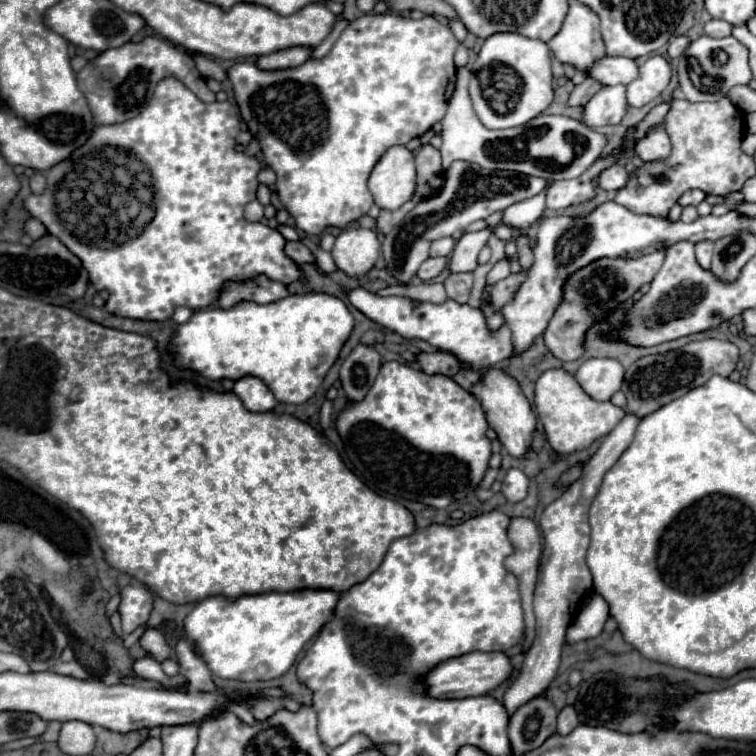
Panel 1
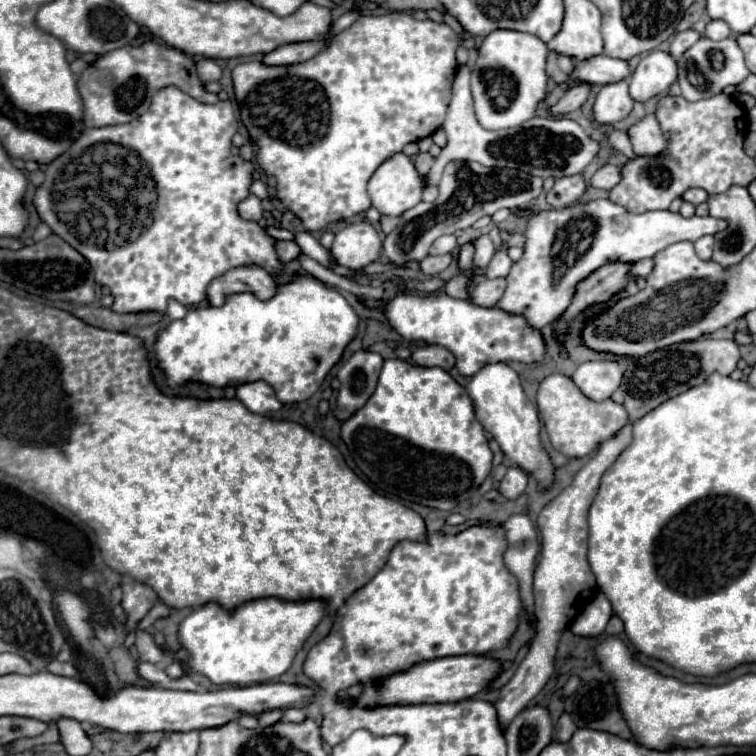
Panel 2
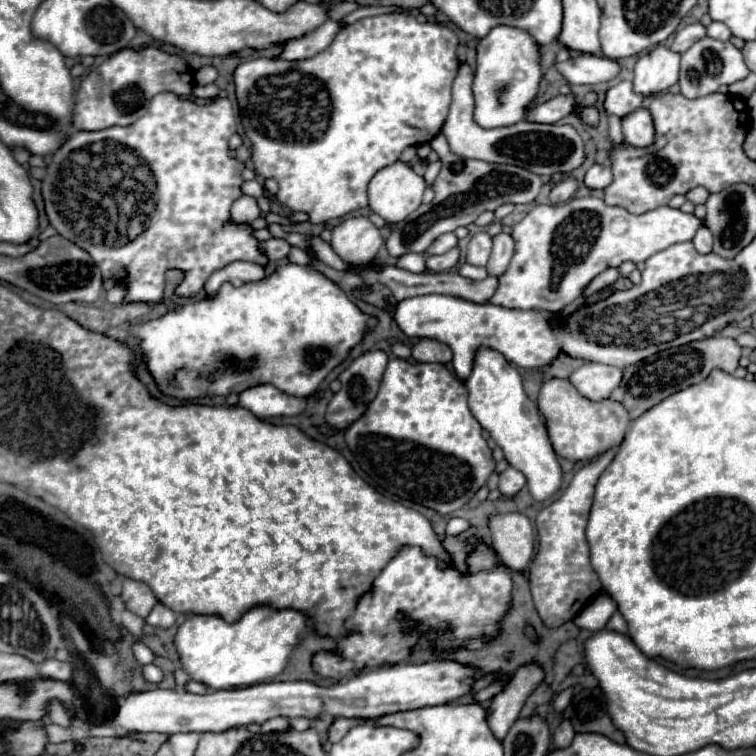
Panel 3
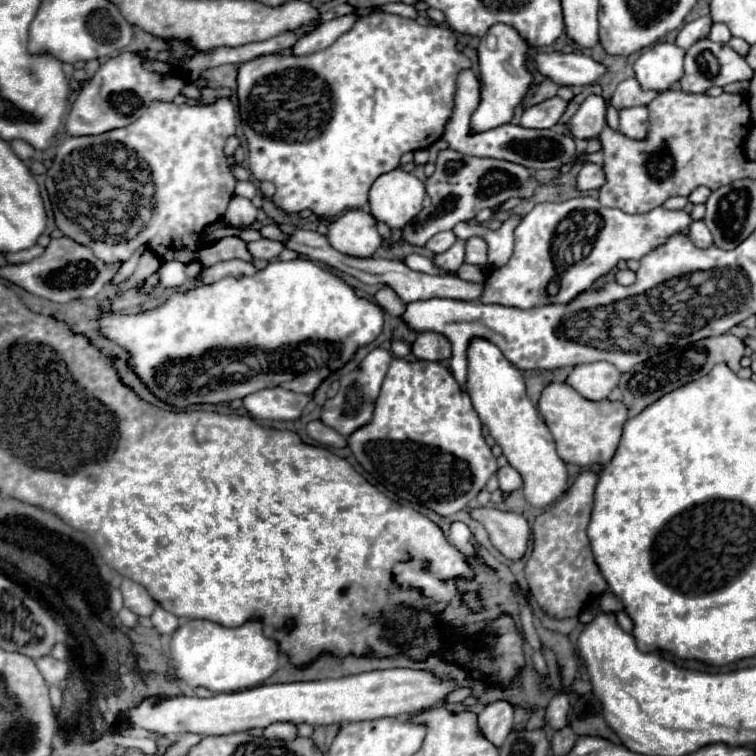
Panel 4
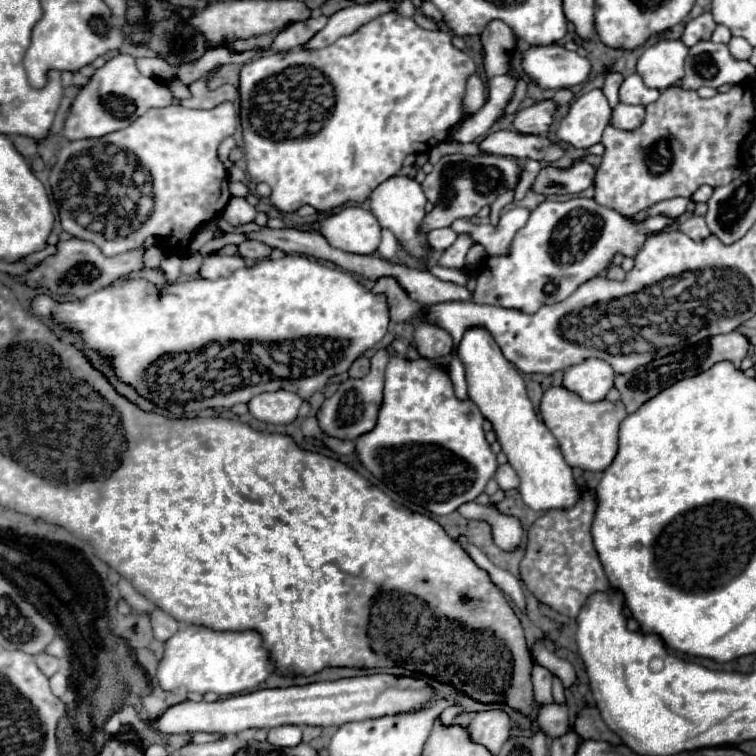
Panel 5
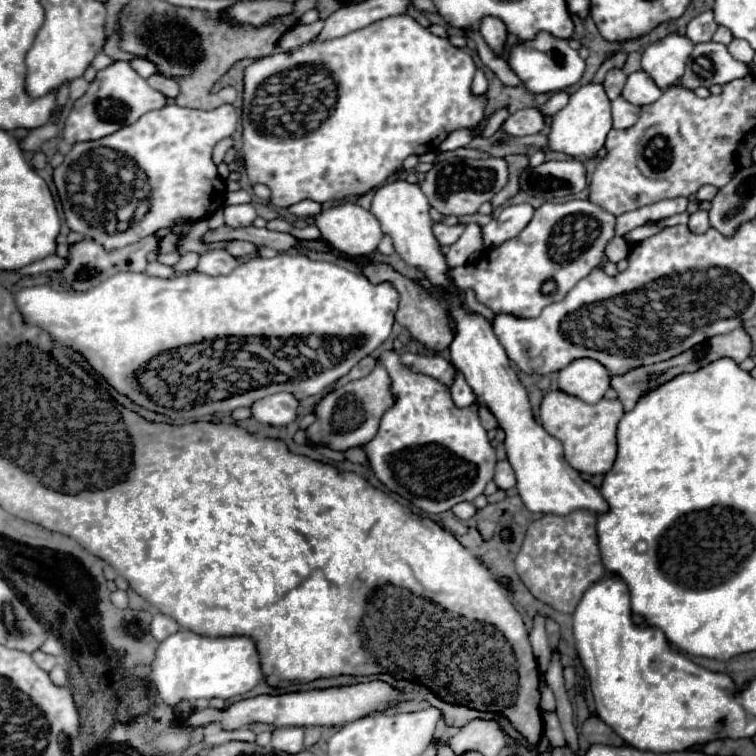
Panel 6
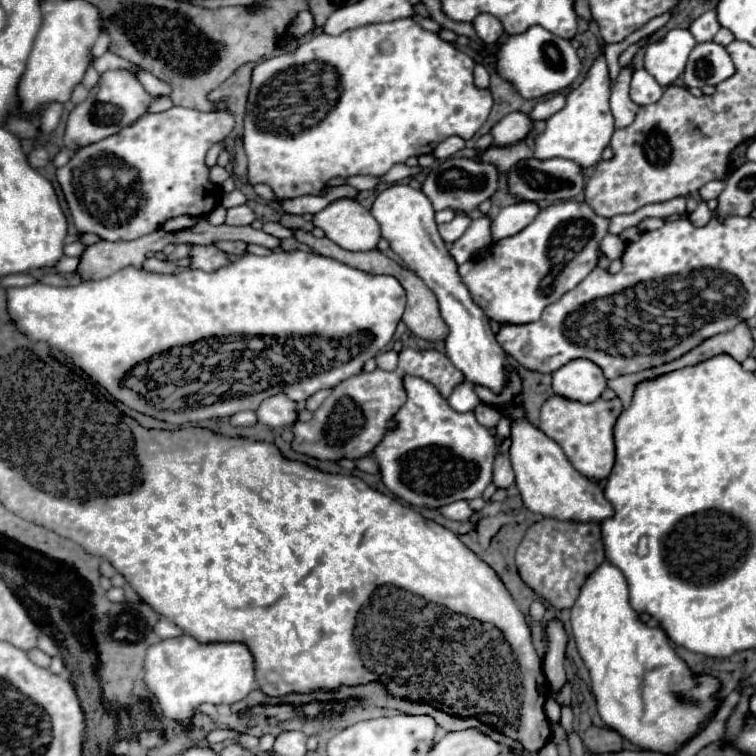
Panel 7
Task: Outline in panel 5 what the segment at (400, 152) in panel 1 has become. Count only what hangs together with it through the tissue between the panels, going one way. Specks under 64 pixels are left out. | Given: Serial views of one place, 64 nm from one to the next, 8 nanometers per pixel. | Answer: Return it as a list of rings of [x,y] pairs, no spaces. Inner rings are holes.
[[[392,176],[384,184],[380,184],[372,194],[370,194],[370,210],[378,218],[382,228],[388,228],[400,246],[416,260],[422,260],[428,256],[428,238],[426,232],[422,232],[420,224],[426,216],[426,196],[422,192],[422,186],[416,180],[410,180],[406,176]]]

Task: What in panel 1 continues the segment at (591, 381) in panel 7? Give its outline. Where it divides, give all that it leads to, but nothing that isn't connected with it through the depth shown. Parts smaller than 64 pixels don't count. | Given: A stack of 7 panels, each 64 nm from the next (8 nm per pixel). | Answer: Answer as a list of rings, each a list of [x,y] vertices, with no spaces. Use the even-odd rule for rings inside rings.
[[[596,358],[586,360],[576,370],[576,380],[584,388],[584,392],[594,400],[610,400],[610,396],[620,390],[624,380],[624,368],[618,360]]]

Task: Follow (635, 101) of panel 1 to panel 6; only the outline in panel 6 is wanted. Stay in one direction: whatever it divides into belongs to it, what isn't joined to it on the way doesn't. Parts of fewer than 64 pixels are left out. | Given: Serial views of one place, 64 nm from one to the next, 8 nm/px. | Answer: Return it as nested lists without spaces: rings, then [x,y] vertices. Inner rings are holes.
[[[668,34],[644,50],[642,70],[648,72],[662,90],[666,90],[682,78],[692,48],[694,44],[690,38],[682,34]]]

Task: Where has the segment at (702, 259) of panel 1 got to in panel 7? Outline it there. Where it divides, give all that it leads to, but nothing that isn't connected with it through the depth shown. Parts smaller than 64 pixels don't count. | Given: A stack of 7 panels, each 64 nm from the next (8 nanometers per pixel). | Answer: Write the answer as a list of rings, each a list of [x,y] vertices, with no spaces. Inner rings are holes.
[[[700,200],[700,202],[698,202],[698,208],[690,214],[690,220],[692,220],[692,224],[696,224],[696,226],[704,226],[704,224],[708,224],[710,216],[712,216],[710,208],[706,206],[704,200]]]

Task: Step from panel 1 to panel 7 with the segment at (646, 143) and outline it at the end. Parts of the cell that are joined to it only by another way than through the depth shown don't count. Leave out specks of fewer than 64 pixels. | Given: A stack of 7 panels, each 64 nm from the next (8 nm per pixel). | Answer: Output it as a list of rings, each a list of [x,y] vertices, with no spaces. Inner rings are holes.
[[[624,66],[620,70],[616,82],[614,82],[614,88],[612,88],[610,108],[612,108],[614,120],[616,120],[616,128],[624,128],[628,124],[632,124],[632,120],[634,120],[634,116],[638,112],[638,106],[628,96],[632,74],[634,74],[634,68],[632,66]]]

